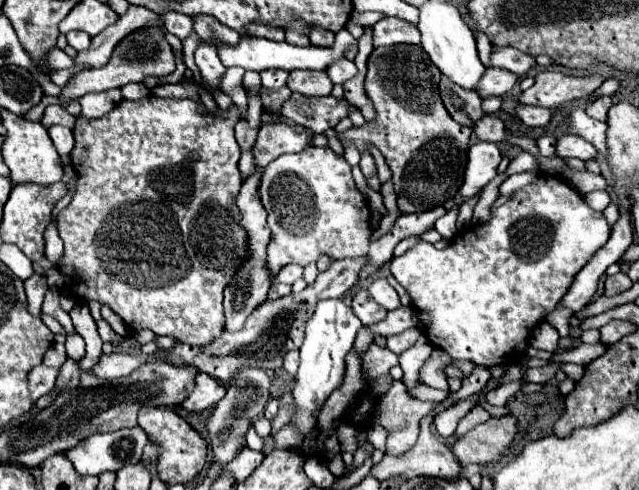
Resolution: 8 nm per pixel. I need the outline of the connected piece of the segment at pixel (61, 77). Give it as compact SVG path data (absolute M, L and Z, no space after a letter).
M73 66L69 69L56 70L55 72L51 73L49 77L54 84L64 86L73 74L81 72L81 70L88 70L90 68L91 67L89 66Z

